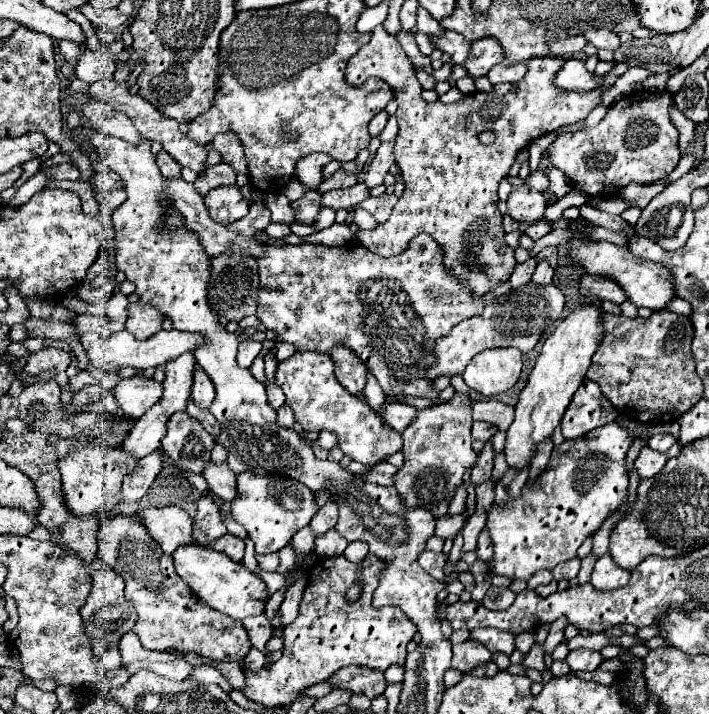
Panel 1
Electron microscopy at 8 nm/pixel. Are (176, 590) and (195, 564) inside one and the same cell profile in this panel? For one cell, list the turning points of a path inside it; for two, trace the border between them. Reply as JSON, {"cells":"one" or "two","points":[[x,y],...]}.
{"cells":"two","points":[[173,555],[175,572],[181,577],[181,580],[186,582],[186,585],[189,586],[197,598],[200,598],[211,608],[242,621]]}

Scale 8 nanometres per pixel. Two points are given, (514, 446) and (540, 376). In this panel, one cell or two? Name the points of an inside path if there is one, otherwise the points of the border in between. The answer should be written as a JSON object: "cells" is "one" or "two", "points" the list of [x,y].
{"cells":"one","points":[[525,420]]}

